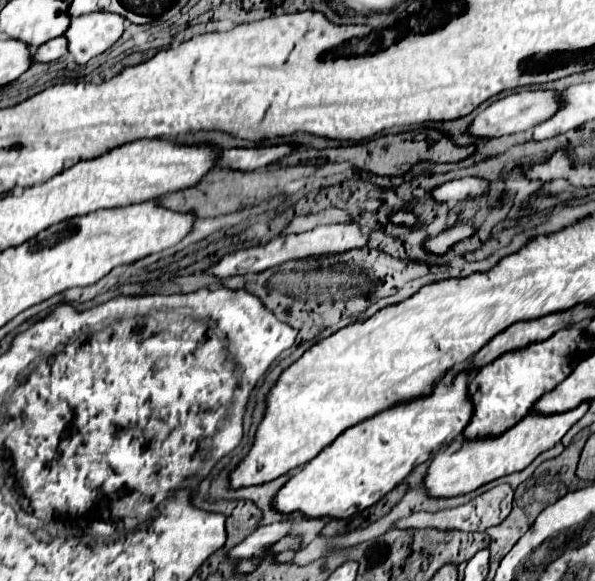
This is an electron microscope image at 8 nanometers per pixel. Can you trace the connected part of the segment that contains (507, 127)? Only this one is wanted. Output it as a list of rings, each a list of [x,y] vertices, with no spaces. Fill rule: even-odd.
[[[536,90],[536,92],[516,92],[510,94],[506,98],[500,98],[496,102],[492,102],[486,110],[482,110],[468,126],[468,134],[482,138],[482,140],[490,140],[490,138],[500,138],[506,134],[516,134],[516,132],[524,132],[528,128],[534,128],[536,124],[540,124],[542,120],[548,120],[556,110],[560,108],[558,96],[550,90]]]

